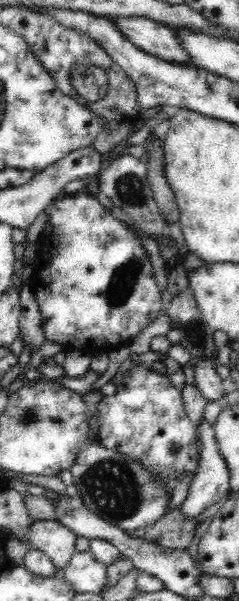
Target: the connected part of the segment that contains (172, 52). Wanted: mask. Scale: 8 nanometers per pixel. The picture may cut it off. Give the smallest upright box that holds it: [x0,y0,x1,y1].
[104,17,190,64]

